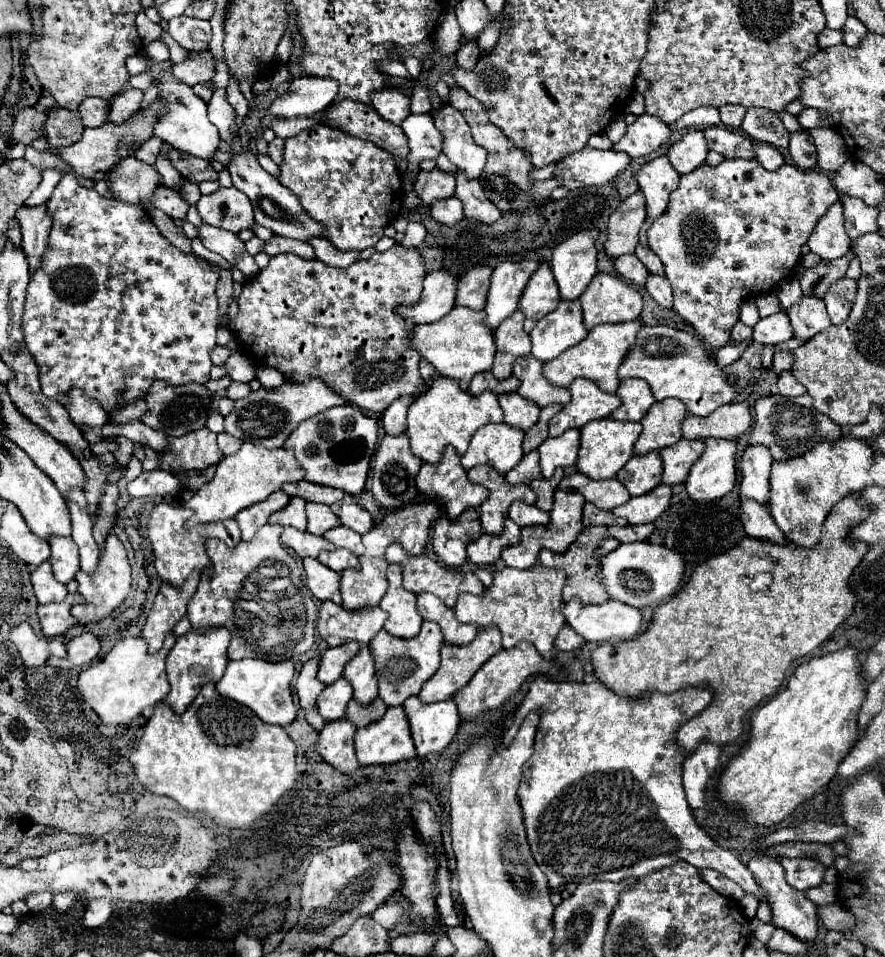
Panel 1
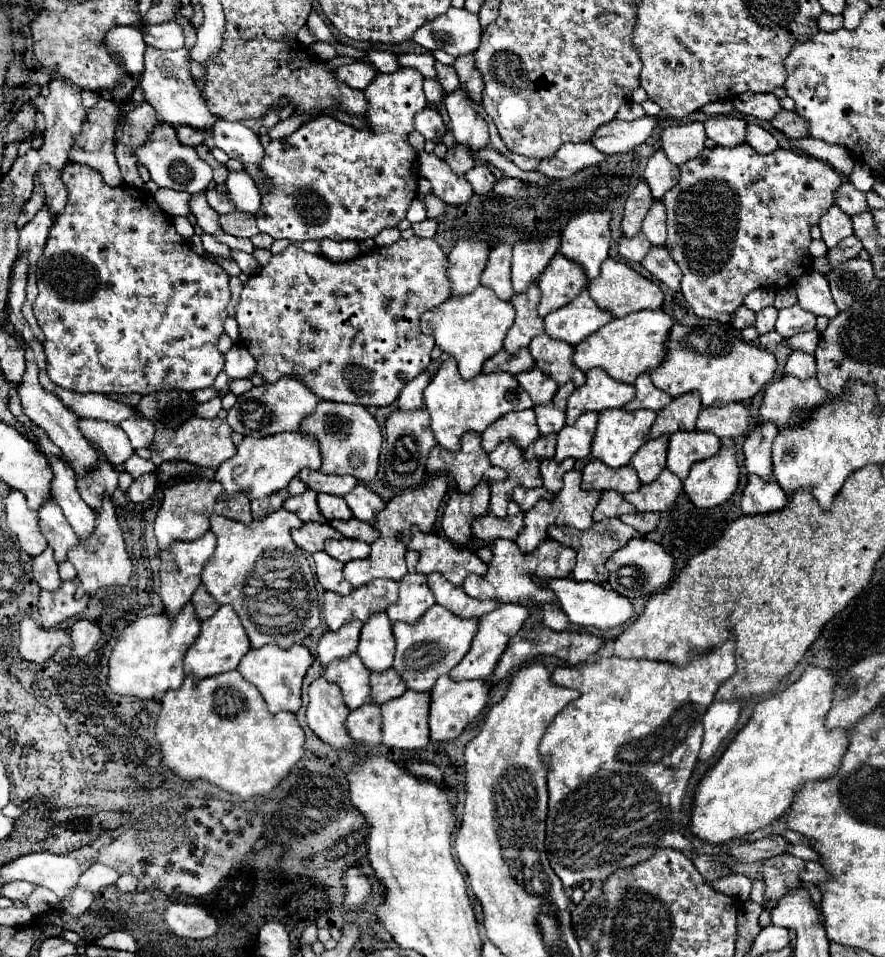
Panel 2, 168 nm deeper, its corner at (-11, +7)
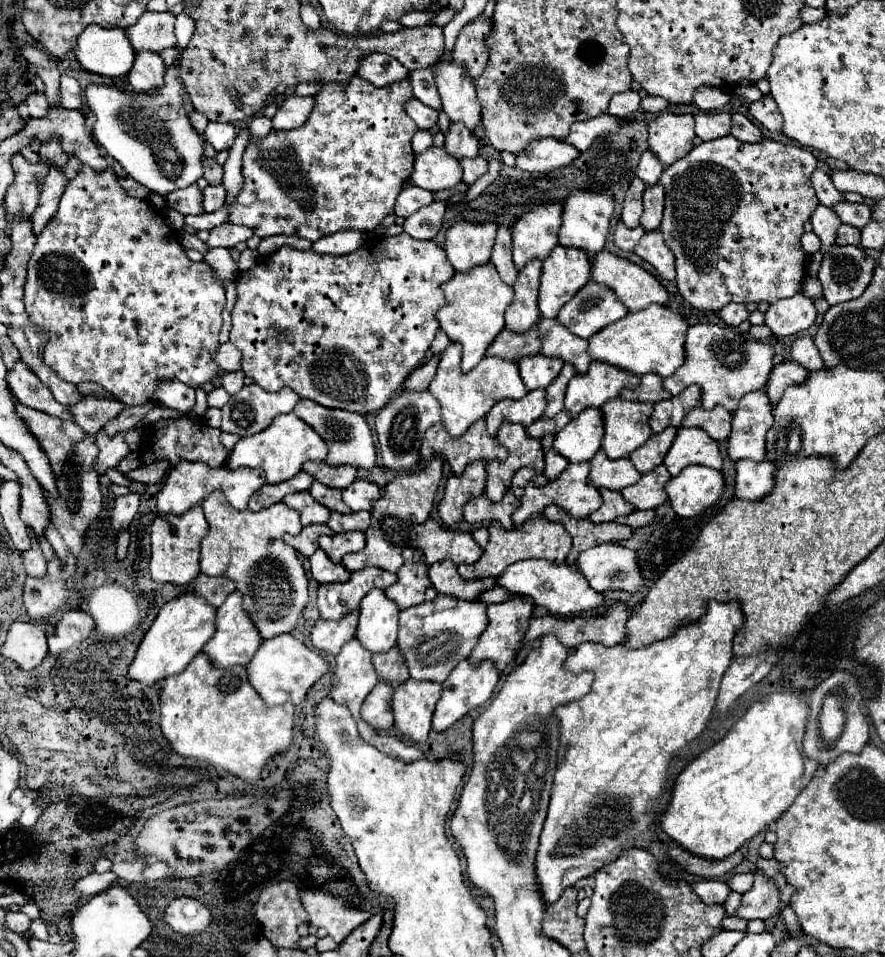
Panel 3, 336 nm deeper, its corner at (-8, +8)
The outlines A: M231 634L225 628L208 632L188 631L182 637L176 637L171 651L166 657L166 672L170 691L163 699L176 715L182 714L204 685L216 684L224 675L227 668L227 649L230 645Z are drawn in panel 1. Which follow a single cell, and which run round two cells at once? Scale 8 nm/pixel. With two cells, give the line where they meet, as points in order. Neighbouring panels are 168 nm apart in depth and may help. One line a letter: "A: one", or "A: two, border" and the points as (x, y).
A: one

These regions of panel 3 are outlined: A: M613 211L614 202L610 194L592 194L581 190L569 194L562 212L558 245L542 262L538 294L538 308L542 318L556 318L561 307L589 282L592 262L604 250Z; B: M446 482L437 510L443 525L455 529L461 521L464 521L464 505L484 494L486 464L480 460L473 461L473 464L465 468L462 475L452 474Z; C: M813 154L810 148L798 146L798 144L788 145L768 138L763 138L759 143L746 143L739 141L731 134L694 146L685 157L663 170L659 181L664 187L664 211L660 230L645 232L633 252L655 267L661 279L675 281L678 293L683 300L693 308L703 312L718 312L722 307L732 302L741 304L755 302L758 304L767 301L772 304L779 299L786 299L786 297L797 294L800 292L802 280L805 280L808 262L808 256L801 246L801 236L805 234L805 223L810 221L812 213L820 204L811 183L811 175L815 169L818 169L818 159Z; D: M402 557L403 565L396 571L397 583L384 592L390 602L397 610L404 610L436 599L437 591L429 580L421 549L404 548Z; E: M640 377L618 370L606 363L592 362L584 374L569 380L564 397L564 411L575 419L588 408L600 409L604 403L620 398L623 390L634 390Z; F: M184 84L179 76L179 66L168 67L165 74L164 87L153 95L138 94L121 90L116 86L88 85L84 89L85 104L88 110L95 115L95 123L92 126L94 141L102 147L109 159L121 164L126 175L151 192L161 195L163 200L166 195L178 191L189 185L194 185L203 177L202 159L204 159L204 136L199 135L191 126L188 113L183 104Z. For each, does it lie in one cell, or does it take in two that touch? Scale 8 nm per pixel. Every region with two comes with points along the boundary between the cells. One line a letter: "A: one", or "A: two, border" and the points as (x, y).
A: two, border (558, 244), (581, 249), (592, 261)
B: one
C: two, border (660, 230), (661, 238), (674, 258), (676, 281)
D: one
E: one
F: one

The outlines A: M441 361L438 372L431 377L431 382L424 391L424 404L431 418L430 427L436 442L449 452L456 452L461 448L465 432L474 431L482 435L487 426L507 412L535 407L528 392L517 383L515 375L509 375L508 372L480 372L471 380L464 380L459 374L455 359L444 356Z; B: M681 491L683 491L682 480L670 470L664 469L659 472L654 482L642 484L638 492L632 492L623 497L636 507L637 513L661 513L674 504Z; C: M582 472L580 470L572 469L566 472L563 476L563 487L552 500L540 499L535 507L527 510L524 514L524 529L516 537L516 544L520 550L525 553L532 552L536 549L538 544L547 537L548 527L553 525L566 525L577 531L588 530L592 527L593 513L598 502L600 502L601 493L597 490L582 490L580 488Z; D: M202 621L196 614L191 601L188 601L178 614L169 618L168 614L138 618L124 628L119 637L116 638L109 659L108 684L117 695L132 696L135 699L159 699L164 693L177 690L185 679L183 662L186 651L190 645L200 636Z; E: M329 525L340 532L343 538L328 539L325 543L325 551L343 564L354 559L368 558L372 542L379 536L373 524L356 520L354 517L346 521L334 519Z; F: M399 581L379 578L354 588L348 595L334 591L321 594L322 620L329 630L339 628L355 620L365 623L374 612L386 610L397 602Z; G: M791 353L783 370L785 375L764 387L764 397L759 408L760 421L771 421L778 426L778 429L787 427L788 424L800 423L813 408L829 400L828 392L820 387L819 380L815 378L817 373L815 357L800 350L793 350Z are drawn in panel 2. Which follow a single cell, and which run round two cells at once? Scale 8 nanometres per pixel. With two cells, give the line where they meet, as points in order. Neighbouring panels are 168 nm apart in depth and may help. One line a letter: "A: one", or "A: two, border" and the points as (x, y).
A: one
B: one
C: one
D: one
E: two, border (343, 537), (361, 539), (370, 545)
F: one
G: two, border (785, 375), (794, 375), (802, 379), (814, 377)

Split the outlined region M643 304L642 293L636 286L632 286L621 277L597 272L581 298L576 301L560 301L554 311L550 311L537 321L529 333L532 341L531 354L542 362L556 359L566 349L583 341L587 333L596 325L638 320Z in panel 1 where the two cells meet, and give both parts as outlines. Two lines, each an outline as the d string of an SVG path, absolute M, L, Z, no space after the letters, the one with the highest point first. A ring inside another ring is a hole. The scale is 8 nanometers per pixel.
M597 272L590 281L589 286L581 295L578 301L582 305L583 323L587 332L596 325L626 323L638 320L643 310L643 298L640 289L632 286L621 277L614 277L609 274Z
M562 300L530 331L531 354L542 362L556 359L566 349L583 341L587 333L581 303Z

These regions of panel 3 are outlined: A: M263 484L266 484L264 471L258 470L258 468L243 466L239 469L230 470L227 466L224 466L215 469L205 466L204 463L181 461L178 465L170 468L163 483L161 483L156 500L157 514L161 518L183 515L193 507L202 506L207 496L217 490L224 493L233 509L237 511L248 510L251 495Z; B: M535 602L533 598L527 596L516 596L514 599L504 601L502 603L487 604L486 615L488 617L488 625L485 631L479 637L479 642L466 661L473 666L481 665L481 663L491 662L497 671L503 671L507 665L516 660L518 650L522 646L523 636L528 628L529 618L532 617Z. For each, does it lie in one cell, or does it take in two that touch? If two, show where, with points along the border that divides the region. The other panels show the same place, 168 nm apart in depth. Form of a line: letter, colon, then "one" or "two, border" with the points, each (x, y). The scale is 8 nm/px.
A: one
B: one

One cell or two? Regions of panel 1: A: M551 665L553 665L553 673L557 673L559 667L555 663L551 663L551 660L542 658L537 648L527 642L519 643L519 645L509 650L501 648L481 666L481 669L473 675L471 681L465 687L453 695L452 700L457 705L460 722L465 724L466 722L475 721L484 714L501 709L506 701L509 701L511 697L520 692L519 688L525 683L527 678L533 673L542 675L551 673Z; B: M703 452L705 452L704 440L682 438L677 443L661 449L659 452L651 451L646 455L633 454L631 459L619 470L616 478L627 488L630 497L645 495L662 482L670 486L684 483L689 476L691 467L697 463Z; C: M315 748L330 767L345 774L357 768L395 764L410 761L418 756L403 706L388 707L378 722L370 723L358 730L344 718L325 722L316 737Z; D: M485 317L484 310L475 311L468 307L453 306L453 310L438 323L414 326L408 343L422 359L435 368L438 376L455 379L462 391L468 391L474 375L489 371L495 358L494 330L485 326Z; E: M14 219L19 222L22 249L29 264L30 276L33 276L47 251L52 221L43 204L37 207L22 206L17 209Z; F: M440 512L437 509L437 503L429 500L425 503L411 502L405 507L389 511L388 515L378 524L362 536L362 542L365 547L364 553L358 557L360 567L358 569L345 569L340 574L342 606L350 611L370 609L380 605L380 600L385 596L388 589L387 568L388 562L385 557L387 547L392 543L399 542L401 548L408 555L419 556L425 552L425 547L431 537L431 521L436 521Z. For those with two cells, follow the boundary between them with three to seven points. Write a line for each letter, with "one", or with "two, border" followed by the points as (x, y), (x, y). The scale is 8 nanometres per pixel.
A: one
B: two, border (658, 452), (662, 463), (662, 481)
C: two, border (356, 730), (353, 735), (353, 745), (354, 754), (360, 767)
D: one
E: one
F: one

